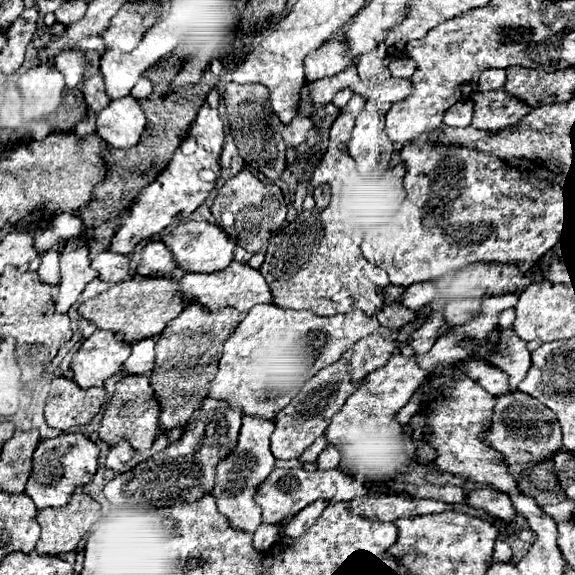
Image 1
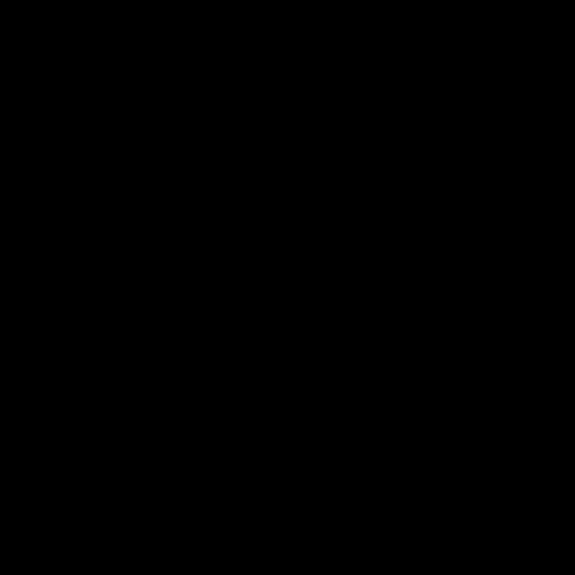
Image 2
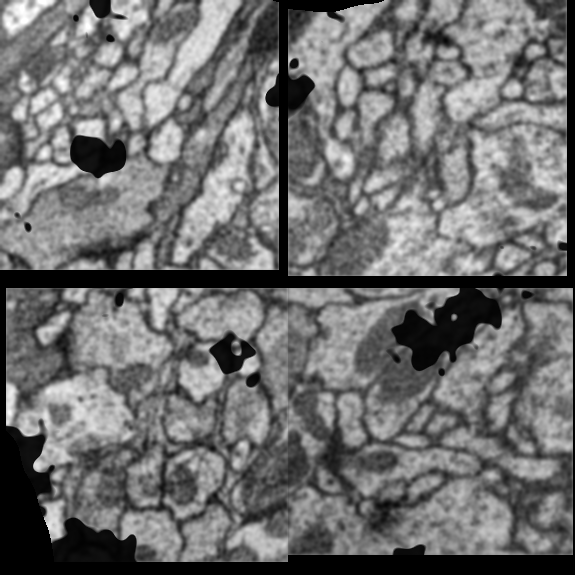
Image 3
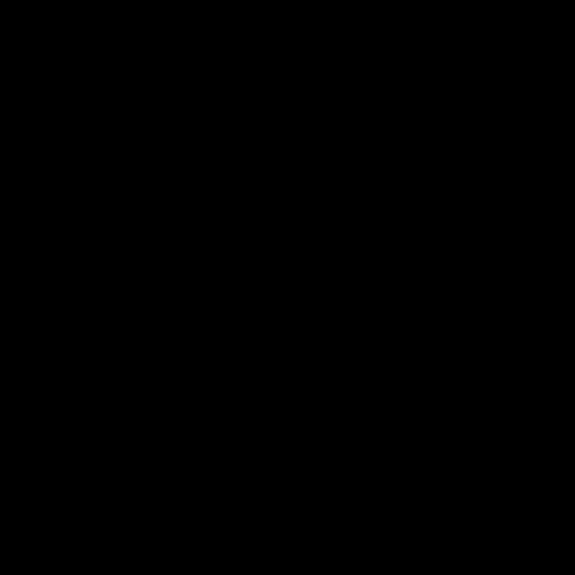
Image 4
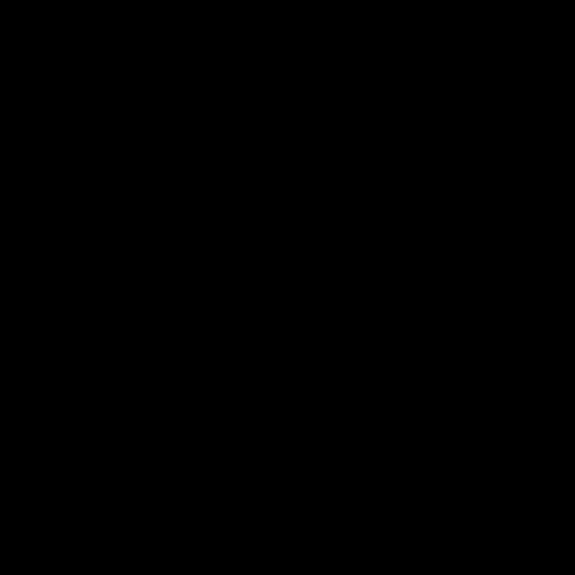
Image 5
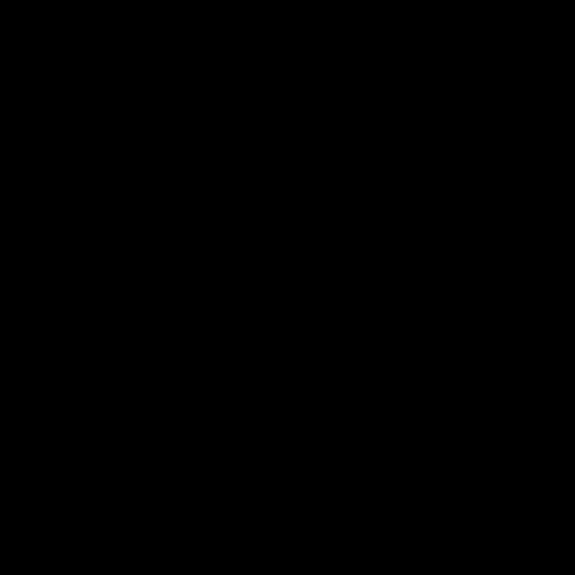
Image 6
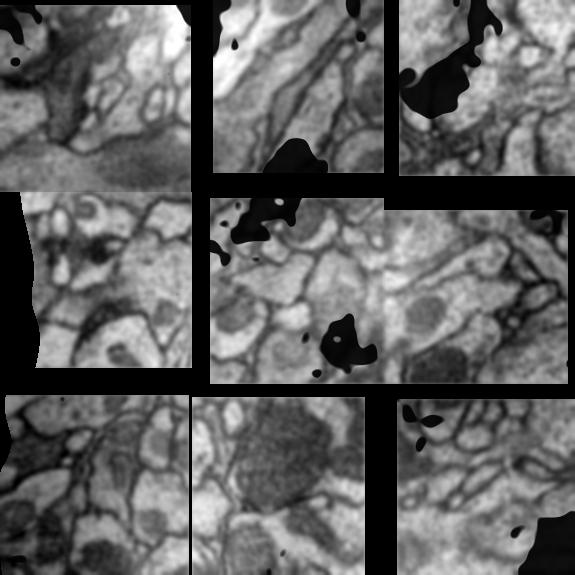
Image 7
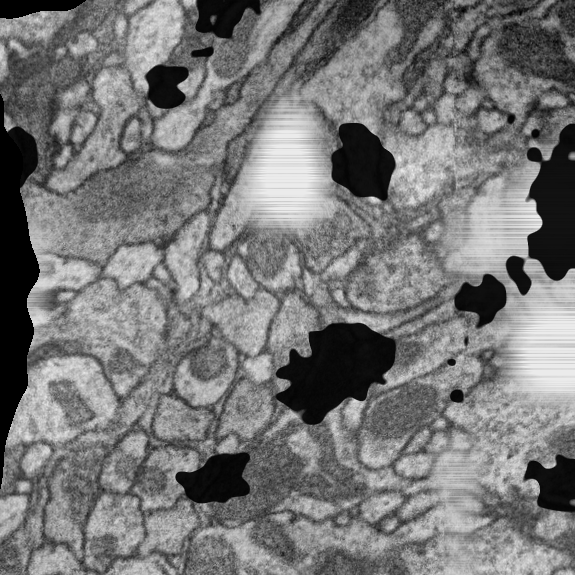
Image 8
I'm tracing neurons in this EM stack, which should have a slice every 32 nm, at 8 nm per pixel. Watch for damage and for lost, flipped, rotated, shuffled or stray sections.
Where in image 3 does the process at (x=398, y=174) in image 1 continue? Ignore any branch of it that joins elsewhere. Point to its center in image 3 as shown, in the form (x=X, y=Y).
(x=456, y=169)

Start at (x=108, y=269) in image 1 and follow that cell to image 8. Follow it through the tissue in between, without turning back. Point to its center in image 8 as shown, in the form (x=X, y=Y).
(x=214, y=264)

